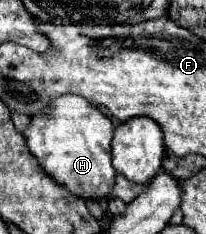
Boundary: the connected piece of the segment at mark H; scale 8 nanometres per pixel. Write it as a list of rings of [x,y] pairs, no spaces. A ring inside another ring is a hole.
[[[61,96],[55,98],[47,112],[33,116],[31,126],[25,130],[25,140],[29,150],[37,156],[41,166],[45,166],[45,172],[49,172],[57,182],[65,184],[67,190],[81,198],[109,198],[115,170],[111,166],[111,136],[113,136],[113,124],[107,116],[103,116],[95,106],[89,102],[83,102],[81,96]]]

